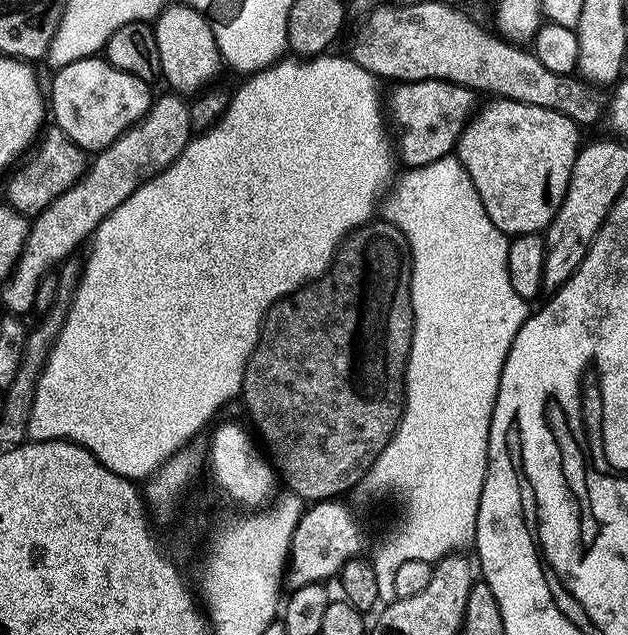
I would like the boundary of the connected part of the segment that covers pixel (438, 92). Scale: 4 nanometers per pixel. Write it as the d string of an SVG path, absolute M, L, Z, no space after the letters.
M412 80L396 83L392 88L395 89L392 90L391 97L386 97L385 100L385 112L393 129L393 148L398 159L400 156L407 168L420 168L429 162L437 162L443 156L452 155L456 151L463 127L476 111L476 93L466 84L450 84L444 80Z

